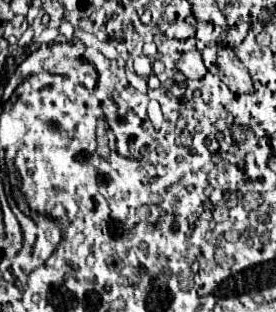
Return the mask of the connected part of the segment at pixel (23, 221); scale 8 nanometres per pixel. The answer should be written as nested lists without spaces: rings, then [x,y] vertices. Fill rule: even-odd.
[[[18,212],[18,221],[21,224],[21,233],[23,234],[24,241],[28,242],[33,246],[33,240],[36,241],[36,225],[28,216]]]

